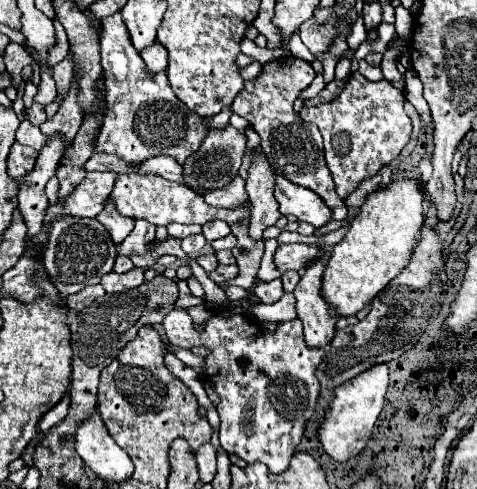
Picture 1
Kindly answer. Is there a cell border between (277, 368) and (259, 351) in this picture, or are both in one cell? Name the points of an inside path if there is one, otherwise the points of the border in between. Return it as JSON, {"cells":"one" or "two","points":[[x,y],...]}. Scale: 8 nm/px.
{"cells":"one","points":[[267,361]]}

